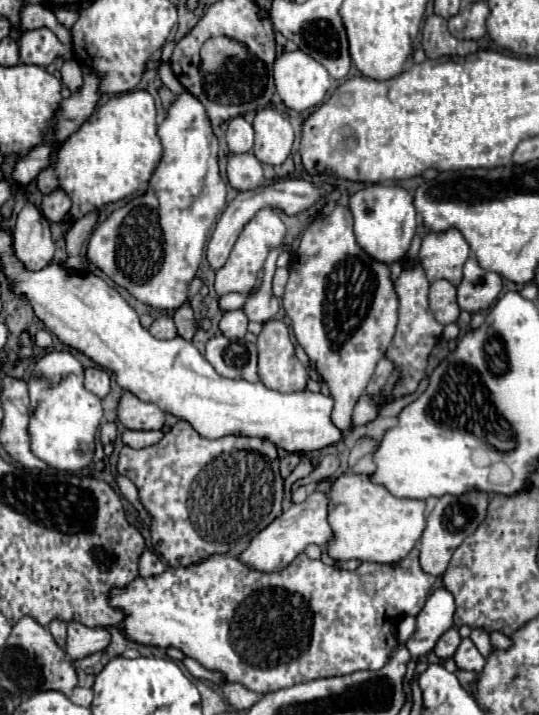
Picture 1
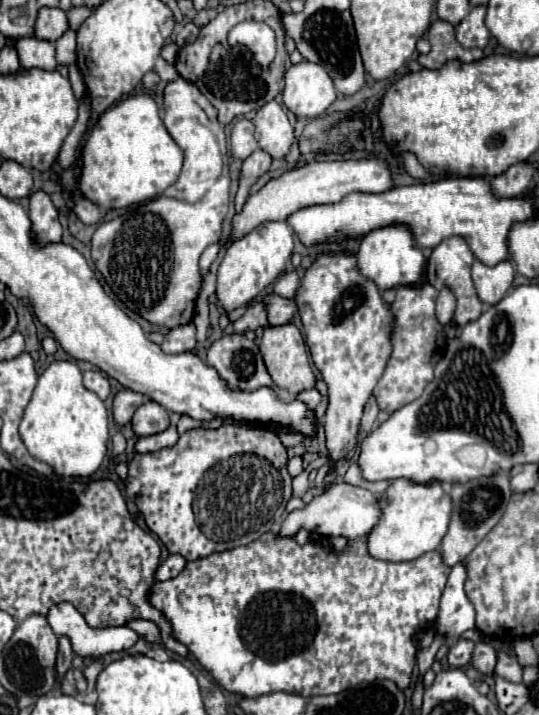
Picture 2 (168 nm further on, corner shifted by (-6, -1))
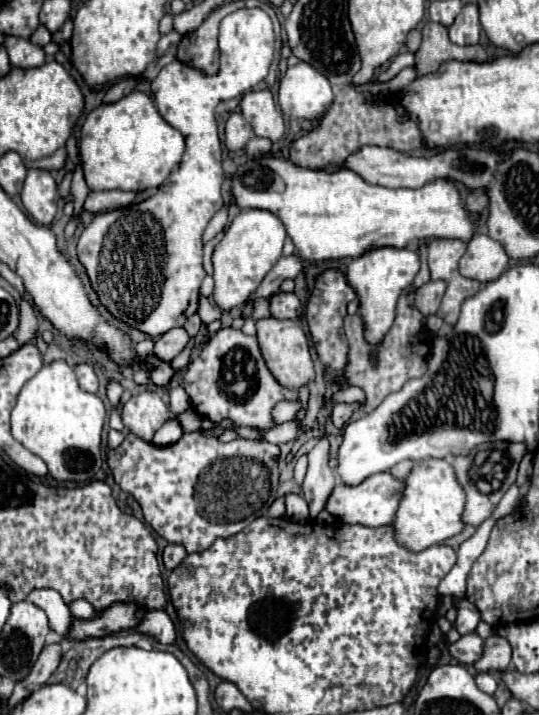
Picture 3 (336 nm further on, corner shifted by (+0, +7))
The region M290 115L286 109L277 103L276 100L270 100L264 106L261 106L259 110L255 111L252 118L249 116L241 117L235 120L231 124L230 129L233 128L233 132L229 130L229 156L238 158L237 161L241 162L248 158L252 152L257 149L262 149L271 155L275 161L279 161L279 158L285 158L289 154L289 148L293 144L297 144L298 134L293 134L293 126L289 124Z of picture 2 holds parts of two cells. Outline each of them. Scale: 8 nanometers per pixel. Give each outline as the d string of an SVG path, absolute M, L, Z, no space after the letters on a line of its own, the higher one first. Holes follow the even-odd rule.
M270 100L252 116L255 125L255 136L260 149L271 155L275 161L285 158L289 154L289 148L297 144L298 134L293 134L293 126L289 124L290 115L286 109Z
M249 116L241 117L235 120L231 124L230 129L233 128L233 132L229 130L229 156L238 158L237 161L241 162L248 158L252 152L260 149L260 146L255 136L255 125L252 122L252 118Z

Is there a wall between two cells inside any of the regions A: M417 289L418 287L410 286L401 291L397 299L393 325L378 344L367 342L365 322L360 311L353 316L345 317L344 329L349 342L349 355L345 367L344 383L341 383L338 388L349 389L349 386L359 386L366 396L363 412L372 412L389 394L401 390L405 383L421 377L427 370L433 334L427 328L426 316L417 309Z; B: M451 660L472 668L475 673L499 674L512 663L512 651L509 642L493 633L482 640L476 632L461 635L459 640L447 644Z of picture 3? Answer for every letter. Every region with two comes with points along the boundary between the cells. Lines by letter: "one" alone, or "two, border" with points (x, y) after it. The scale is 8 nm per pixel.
A: one
B: two, border (484, 640), (481, 654), (471, 666)

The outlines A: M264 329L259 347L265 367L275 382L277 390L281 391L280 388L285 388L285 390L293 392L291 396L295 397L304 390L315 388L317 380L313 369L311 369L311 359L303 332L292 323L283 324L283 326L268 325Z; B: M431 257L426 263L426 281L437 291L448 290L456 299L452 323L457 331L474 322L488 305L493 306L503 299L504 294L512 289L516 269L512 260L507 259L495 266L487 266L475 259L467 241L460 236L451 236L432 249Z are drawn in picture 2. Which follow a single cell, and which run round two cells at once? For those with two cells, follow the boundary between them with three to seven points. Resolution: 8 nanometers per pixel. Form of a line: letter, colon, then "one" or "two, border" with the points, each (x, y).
A: one
B: two, border (476, 259), (471, 265), (470, 275), (478, 298), (486, 306)

